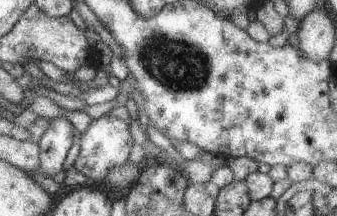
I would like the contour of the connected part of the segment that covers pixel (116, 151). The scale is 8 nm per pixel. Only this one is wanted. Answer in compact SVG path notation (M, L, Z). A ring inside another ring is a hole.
M108 114L93 118L80 135L78 155L73 166L82 175L91 179L94 185L100 185L114 166L120 166L127 161L128 153L134 143L129 134L129 125L118 116L109 116Z

